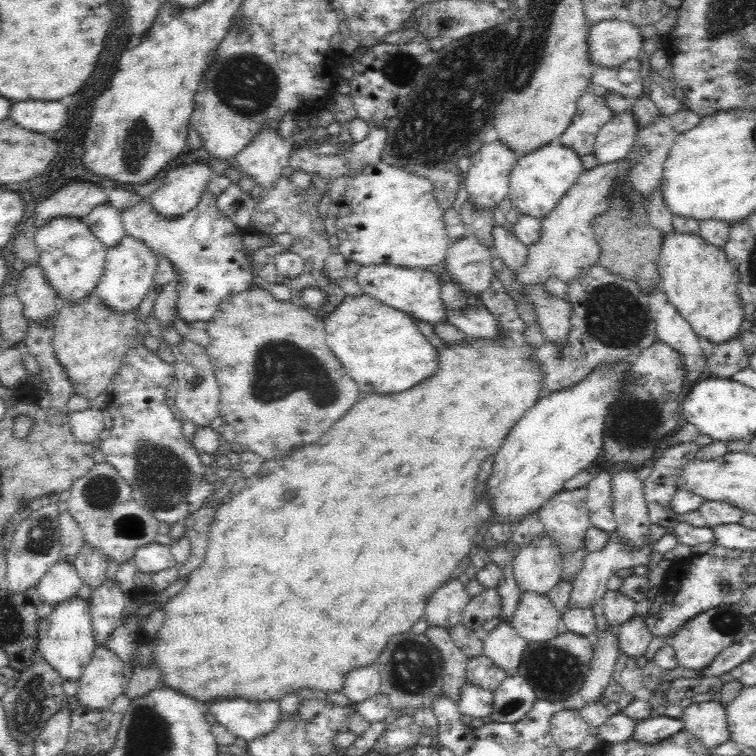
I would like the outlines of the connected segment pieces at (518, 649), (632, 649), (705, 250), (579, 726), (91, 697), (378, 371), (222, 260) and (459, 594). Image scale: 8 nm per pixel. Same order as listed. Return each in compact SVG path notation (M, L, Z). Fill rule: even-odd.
M502 621L486 634L483 653L497 667L515 673L527 643L510 622Z
M642 616L632 617L618 628L621 649L632 657L641 657L647 651L652 637L646 618Z
M672 227L670 232L663 235L657 271L662 281L659 287L680 315L692 326L699 338L718 344L728 342L736 334L742 333L746 322L738 295L737 275L723 247L704 240L698 232L680 232Z
M564 707L552 715L549 723L556 744L555 750L559 752L579 747L593 732L592 727L580 715L580 709Z
M98 645L77 680L75 696L80 704L92 709L111 705L113 698L125 690L124 665L116 653Z
M366 294L344 296L342 302L330 314L321 318L321 322L325 327L326 344L342 362L348 376L352 376L352 380L358 384L360 392L402 392L418 384L438 368L437 348L429 344L426 336L418 330L409 316Z
M206 188L205 191L202 193L201 199L198 201L198 204L195 204L188 212L182 213L178 216L173 217L166 217L166 215L162 215L162 213L158 211L154 211L154 205L150 203L149 197L142 198L139 202L136 204L130 205L129 207L120 209L121 212L121 219L124 225L125 233L128 233L130 236L142 241L144 244L146 244L147 247L150 247L152 251L154 251L154 254L156 256L162 255L166 256L172 261L172 264L176 266L176 269L178 269L178 277L177 279L181 280L178 283L178 291L179 291L179 300L177 301L177 310L178 313L180 313L180 316L185 321L186 324L189 325L195 325L197 323L200 324L207 324L210 320L212 320L214 314L216 314L216 310L218 308L218 304L222 302L226 297L232 297L238 292L246 291L246 289L249 289L252 286L252 280L251 280L251 273L252 273L252 266L251 266L251 260L244 257L242 254L242 243L240 237L243 234L246 234L250 232L250 228L244 228L240 229L236 226L234 226L224 215L221 214L221 212L218 210L218 207L216 206L215 200L217 199L217 196L210 191L210 189Z
M452 579L434 589L423 610L423 617L430 626L449 629L461 622L470 599L464 591L464 583Z

